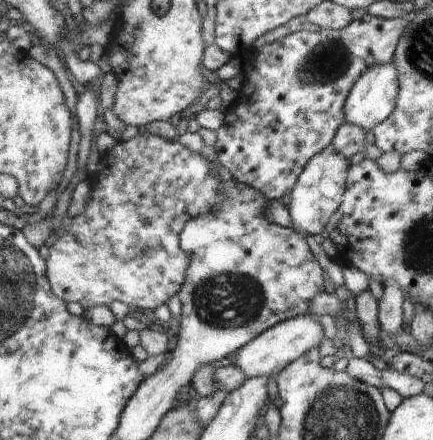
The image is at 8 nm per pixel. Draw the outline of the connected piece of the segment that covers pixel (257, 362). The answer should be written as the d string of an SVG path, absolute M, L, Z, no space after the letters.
M310 314L297 316L281 321L280 324L269 328L267 332L261 333L255 340L249 341L229 358L229 362L239 367L246 378L275 376L307 353L309 349L319 348L323 337L325 337L325 331L316 317Z

